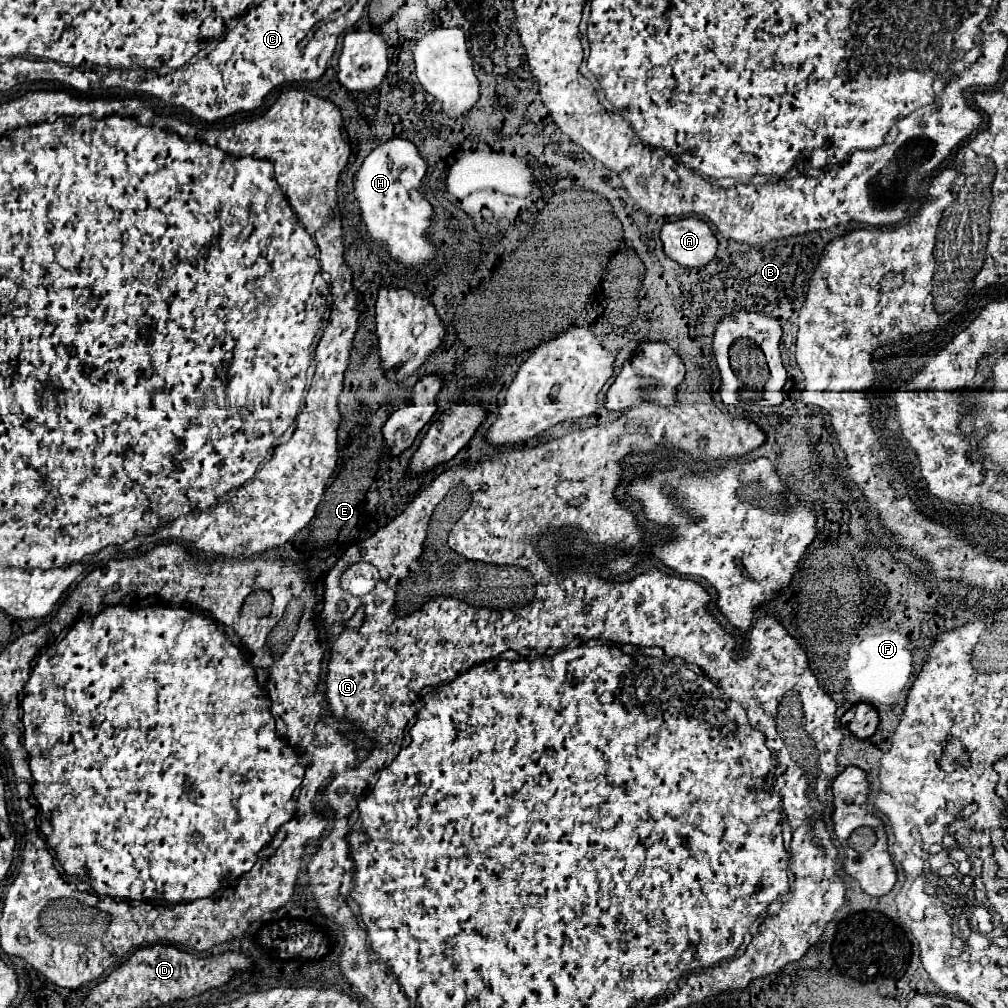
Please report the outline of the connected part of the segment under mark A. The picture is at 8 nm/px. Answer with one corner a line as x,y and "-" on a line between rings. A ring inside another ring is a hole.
686,217
662,227
664,253
682,267
702,267
716,257
716,237
710,227
696,217

